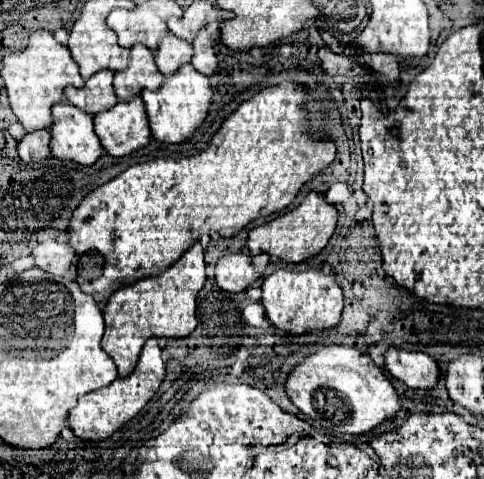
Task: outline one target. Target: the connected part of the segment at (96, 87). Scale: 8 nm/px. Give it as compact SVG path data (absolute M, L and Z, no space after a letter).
M98 72L98 74L94 74L94 78L90 78L86 82L84 88L80 88L80 90L66 88L66 100L90 116L110 110L112 106L118 104L118 98L116 98L114 86L112 86L112 78L114 78L112 72Z

